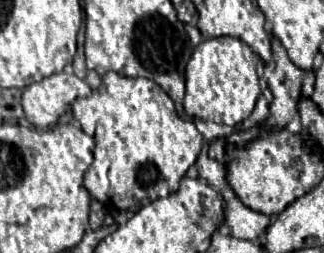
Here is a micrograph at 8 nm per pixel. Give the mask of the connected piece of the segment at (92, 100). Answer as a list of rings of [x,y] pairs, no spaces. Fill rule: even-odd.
[[[109,71],[107,75],[99,75],[101,77],[101,85],[97,87],[97,89],[92,89],[92,94],[89,97],[77,97],[75,101],[71,105],[71,110],[73,112],[73,105],[99,105],[99,109],[97,109],[97,113],[99,113],[99,121],[97,121],[97,125],[95,125],[95,133],[92,136],[95,139],[95,149],[93,149],[93,163],[89,165],[89,169],[85,171],[85,187],[87,187],[87,191],[91,193],[91,197],[95,197],[99,203],[103,203],[103,205],[115,205],[117,209],[129,209],[129,211],[139,211],[141,207],[145,207],[147,203],[153,203],[155,199],[161,199],[161,197],[167,197],[169,193],[173,193],[177,187],[179,187],[179,181],[181,181],[181,177],[185,175],[185,171],[193,165],[197,161],[199,153],[202,149],[204,140],[203,136],[199,131],[197,131],[197,127],[195,127],[195,123],[193,121],[185,121],[185,119],[181,119],[179,115],[177,115],[177,111],[175,111],[175,105],[173,105],[173,101],[171,101],[171,97],[155,83],[155,81],[151,81],[151,79],[145,79],[145,77],[137,77],[137,79],[131,79],[131,77],[123,77],[123,75],[119,75],[119,73],[115,73],[115,71]]]

